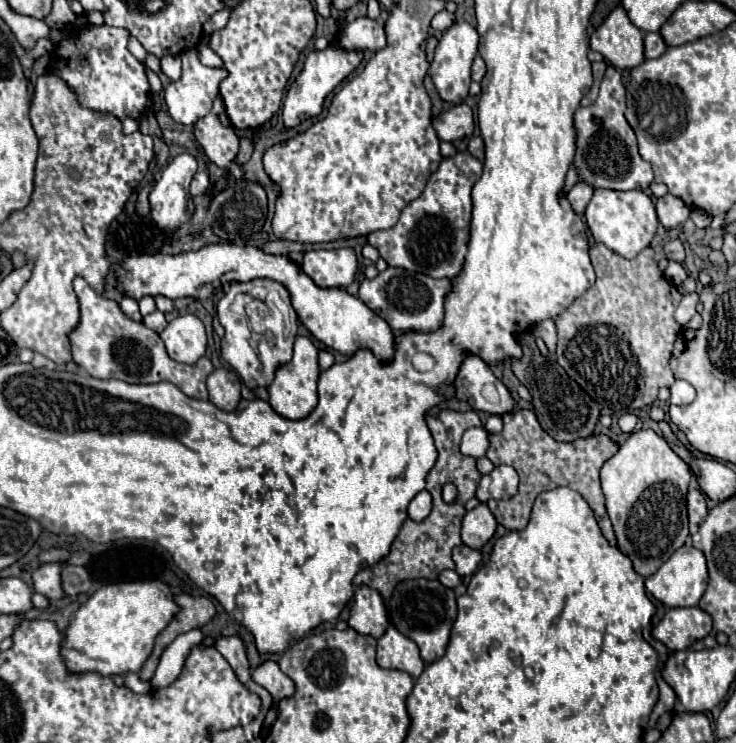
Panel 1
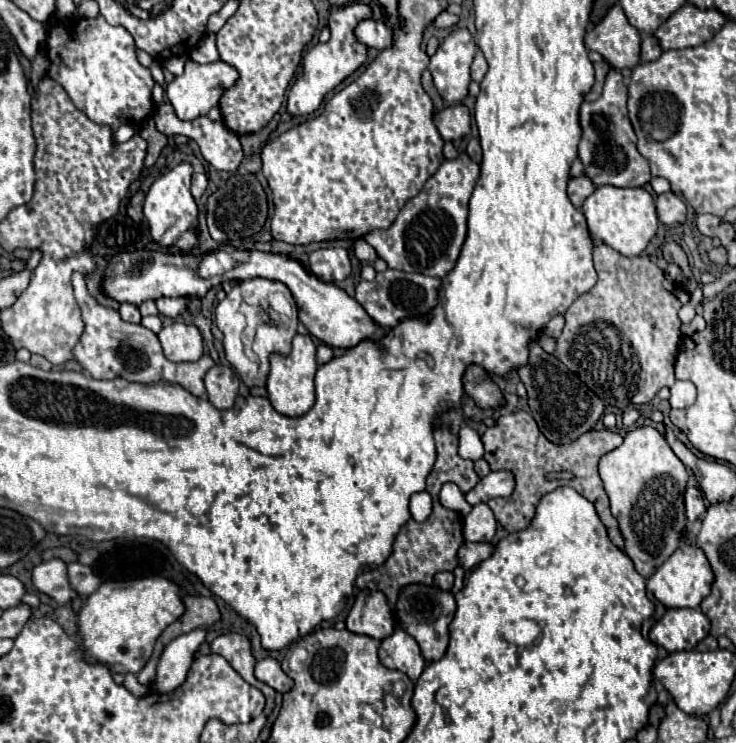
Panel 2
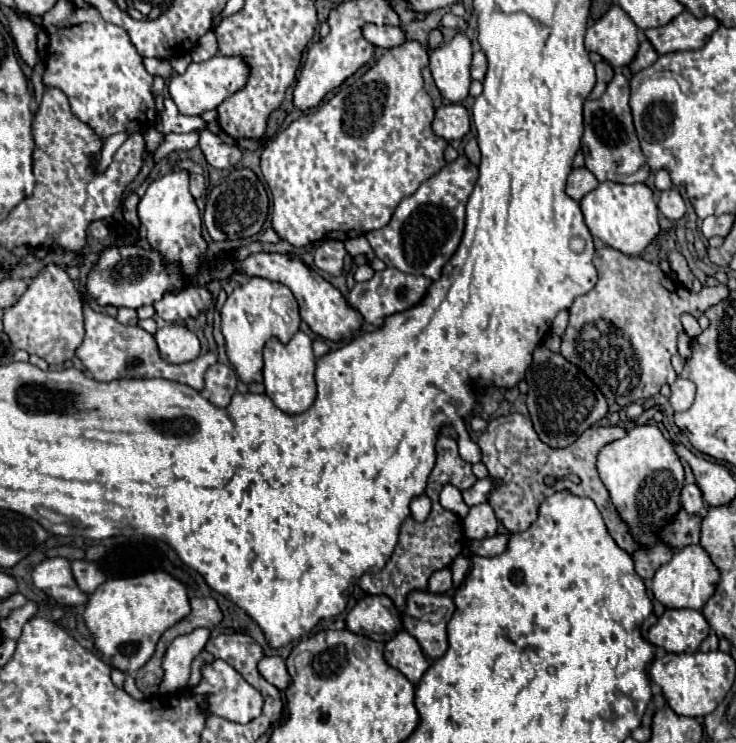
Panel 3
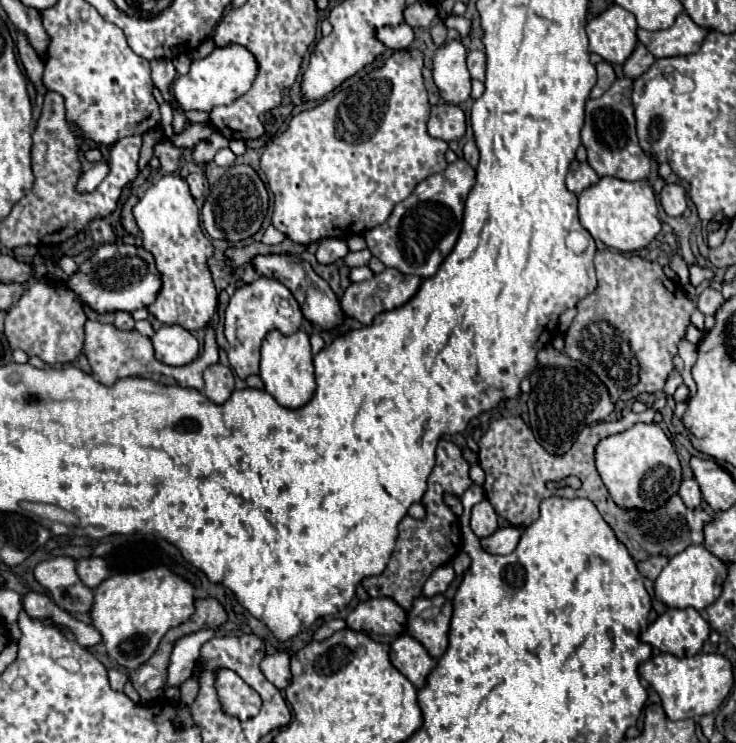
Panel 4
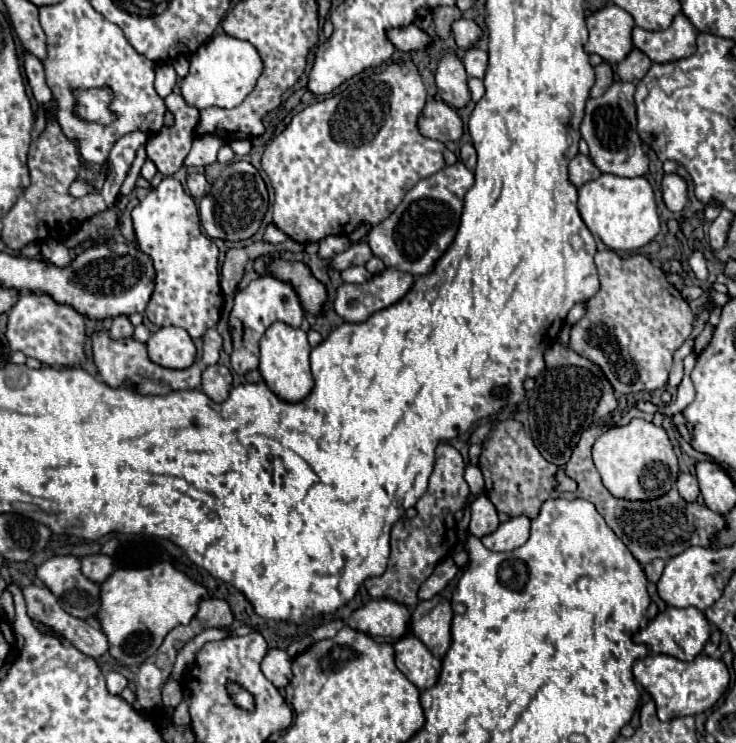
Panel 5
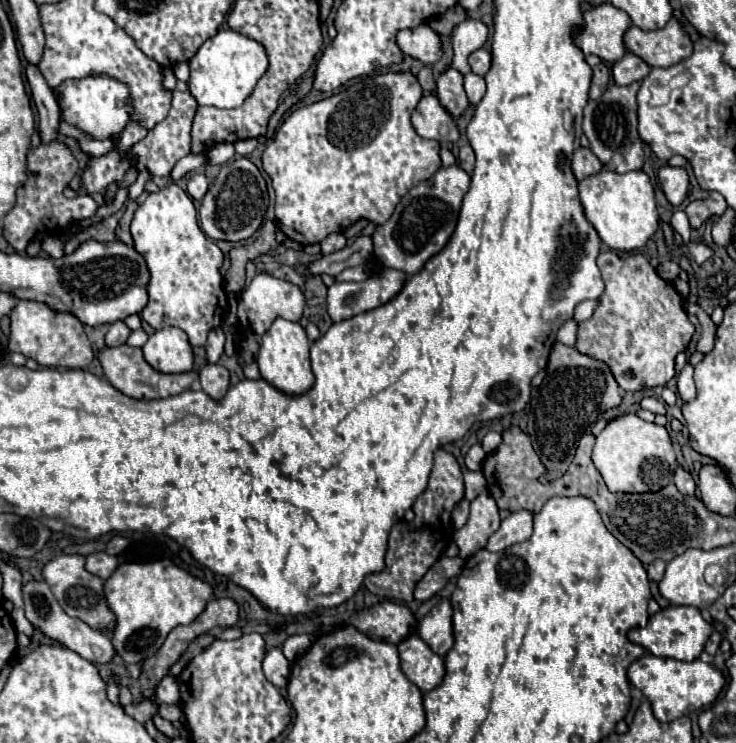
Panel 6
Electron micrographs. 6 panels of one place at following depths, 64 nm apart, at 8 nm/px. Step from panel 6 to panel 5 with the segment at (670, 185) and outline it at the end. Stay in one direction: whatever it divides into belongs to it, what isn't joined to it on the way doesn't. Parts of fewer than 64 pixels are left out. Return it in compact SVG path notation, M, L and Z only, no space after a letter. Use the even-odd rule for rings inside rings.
M664 174L662 198L672 212L680 212L688 200L688 184L680 174Z

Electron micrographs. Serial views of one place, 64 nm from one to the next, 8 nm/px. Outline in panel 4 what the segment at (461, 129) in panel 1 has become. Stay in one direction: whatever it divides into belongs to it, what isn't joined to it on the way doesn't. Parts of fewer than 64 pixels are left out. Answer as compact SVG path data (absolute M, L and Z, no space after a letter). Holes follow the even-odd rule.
M440 102L430 108L428 134L432 138L450 142L450 140L460 140L464 132L466 132L466 118L458 106Z

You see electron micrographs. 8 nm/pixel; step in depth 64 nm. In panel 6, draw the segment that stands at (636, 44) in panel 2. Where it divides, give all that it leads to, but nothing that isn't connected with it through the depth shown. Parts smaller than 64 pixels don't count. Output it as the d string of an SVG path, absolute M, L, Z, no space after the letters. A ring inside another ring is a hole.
M606 2L584 12L584 26L576 28L574 42L584 54L596 54L604 62L616 62L626 54L622 36L630 24L624 10Z

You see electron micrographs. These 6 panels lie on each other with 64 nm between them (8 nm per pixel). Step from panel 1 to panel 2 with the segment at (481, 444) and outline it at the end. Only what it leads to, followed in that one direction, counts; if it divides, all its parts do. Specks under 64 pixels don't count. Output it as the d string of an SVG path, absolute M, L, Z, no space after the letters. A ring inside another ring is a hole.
M466 424L460 428L460 456L474 460L474 462L484 456L484 448L482 448L482 440L478 432L468 428Z

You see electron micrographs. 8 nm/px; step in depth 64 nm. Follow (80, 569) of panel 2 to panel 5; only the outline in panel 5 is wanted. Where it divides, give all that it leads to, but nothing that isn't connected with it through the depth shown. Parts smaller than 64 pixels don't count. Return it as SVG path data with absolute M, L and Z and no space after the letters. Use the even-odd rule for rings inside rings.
M92 554L82 558L82 572L86 578L102 584L114 572L114 560L106 554Z

